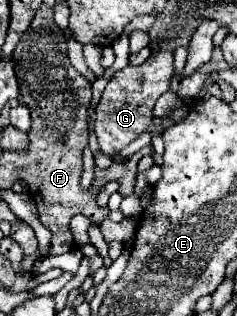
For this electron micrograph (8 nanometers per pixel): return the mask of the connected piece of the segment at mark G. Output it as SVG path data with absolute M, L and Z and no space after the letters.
M157 51L143 65L139 67L127 65L125 69L117 71L111 77L97 105L97 121L95 121L99 149L105 155L117 157L119 151L123 151L131 141L135 141L147 129L147 125L151 123L153 105L163 93L169 91L173 77L175 77L173 51Z

